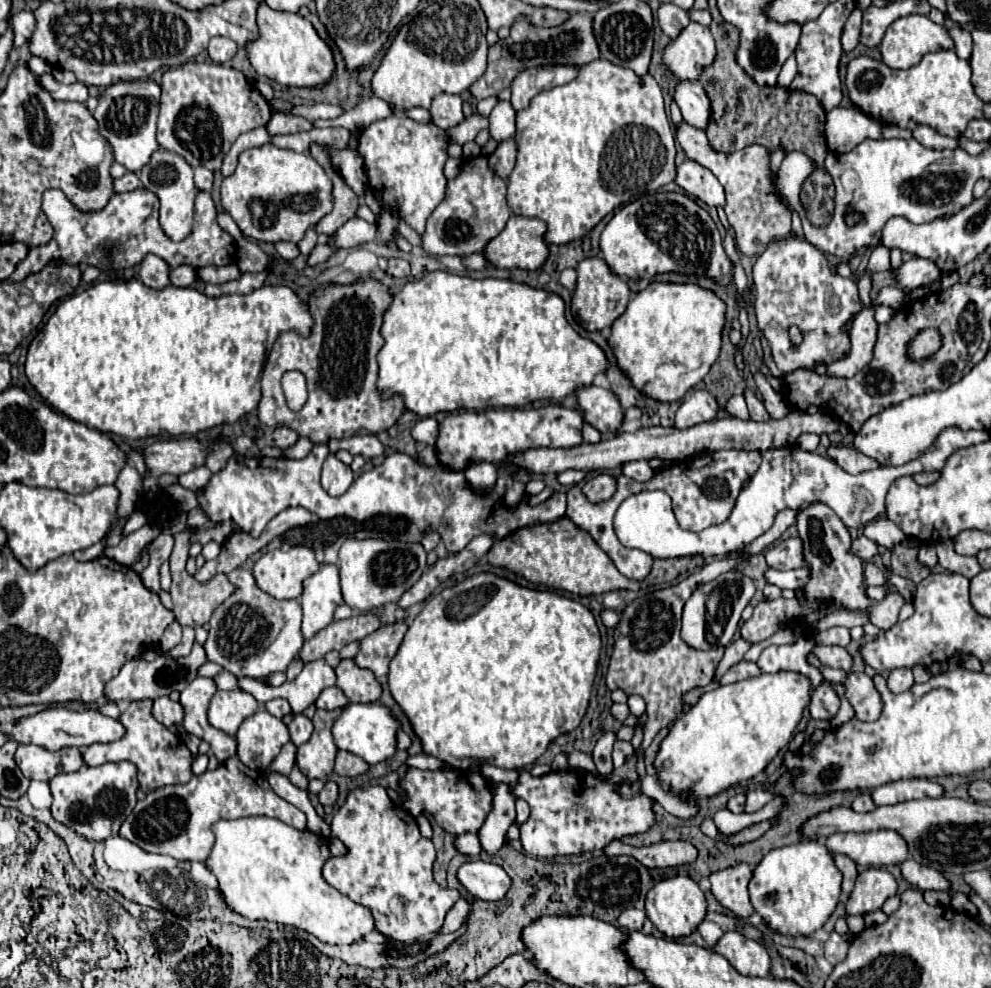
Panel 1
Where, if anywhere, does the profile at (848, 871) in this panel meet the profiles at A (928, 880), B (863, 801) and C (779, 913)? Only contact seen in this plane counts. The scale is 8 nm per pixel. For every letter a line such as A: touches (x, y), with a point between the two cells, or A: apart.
A: apart
B: apart
C: touches (840, 874)

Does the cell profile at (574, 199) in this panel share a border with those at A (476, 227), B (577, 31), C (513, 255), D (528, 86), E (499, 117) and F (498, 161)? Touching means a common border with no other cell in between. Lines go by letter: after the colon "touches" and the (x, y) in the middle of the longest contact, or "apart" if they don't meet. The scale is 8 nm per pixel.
A: touches (506, 199)
B: touches (590, 62)
C: touches (536, 218)
D: touches (528, 103)
E: touches (515, 124)
F: touches (515, 158)

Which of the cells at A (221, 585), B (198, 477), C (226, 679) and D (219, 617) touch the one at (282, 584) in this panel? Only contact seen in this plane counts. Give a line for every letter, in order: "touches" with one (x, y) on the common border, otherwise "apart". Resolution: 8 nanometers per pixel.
A: apart
B: apart
C: apart
D: touches (268, 592)

